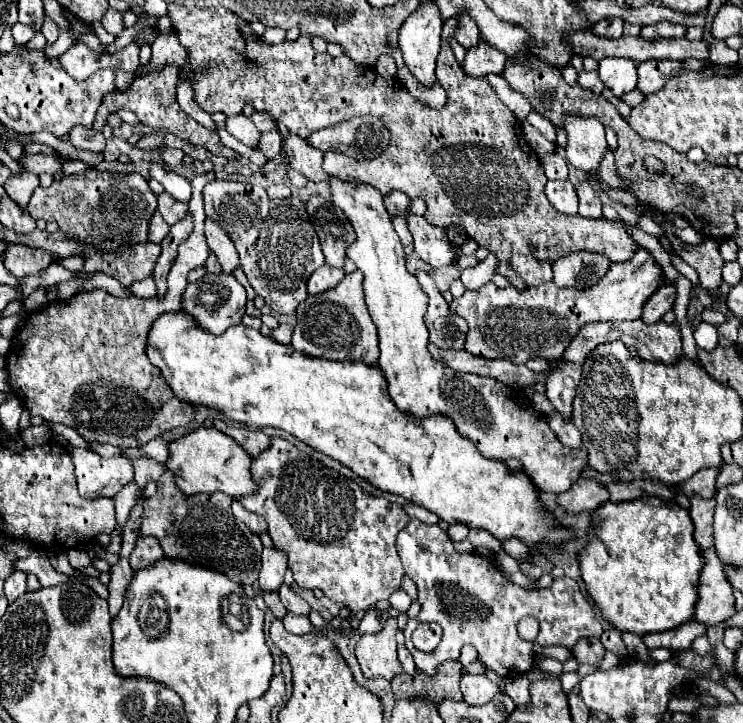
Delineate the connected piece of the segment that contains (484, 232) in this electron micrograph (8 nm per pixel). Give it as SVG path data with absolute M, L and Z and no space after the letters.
M170 3L168 17L178 29L180 43L188 49L188 65L180 69L180 79L190 79L194 83L196 101L206 113L224 111L228 117L242 111L244 103L252 103L256 111L268 111L274 121L282 123L290 133L307 138L312 132L336 125L356 115L374 115L392 131L392 141L386 151L372 161L358 160L343 153L329 151L324 154L324 169L328 175L336 175L344 181L364 181L376 187L382 195L400 189L410 197L420 197L426 201L428 211L424 219L436 227L448 229L450 225L462 225L470 239L476 239L480 247L494 251L498 255L498 274L504 275L510 284L519 291L527 288L526 283L510 267L508 257L516 253L532 253L540 261L554 263L558 257L568 255L570 251L584 249L594 253L604 253L612 261L632 259L640 245L626 231L624 221L610 219L586 219L580 215L564 215L550 207L544 185L546 175L540 167L538 155L530 149L522 135L520 121L512 111L498 99L496 91L488 85L486 79L474 79L466 75L452 53L450 41L458 29L460 17L454 15L444 21L442 29L442 49L438 63L444 65L444 79L438 79L446 89L448 101L442 109L430 109L428 105L414 99L404 85L396 79L378 77L370 67L358 65L346 55L330 57L328 53L314 51L310 37L300 35L296 41L284 41L280 45L266 45L256 35L252 35L246 21L224 7L216 9L188 9L182 5Z

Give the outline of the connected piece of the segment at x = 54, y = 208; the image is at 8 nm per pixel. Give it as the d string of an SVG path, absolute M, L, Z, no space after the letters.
M86 169L84 173L64 177L62 181L54 181L50 187L38 187L28 203L28 213L34 219L56 221L60 231L64 231L70 239L86 241L92 245L102 245L104 249L116 249L116 243L142 243L148 241L148 223L152 213L156 211L156 195L150 191L148 181L138 173L112 173Z

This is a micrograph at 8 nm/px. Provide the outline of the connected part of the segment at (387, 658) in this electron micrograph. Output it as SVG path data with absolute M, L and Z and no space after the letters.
M390 617L380 633L364 633L356 643L356 659L366 677L382 675L392 679L396 673L402 673L398 655L396 655L396 619Z

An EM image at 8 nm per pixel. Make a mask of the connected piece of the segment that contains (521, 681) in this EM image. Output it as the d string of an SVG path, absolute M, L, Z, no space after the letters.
M516 675L516 677L512 677L512 679L506 681L504 691L506 691L506 695L508 695L518 707L522 707L522 705L526 705L526 703L530 701L528 685L530 685L530 681L528 681L526 675Z

